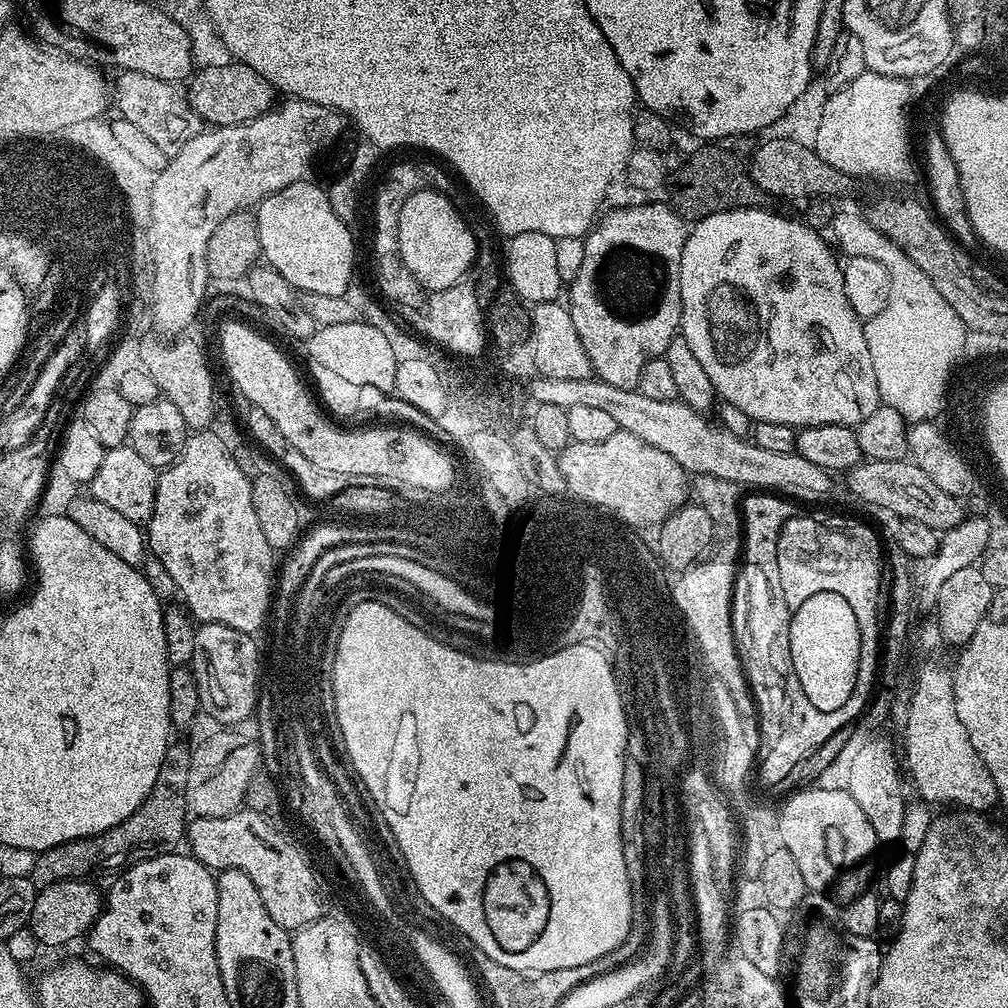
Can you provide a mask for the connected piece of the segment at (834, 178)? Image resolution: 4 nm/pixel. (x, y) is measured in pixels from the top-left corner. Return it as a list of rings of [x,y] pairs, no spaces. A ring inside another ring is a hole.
[[[773,135],[765,144],[752,152],[752,161],[747,161],[748,173],[752,180],[769,197],[781,196],[784,200],[808,200],[811,196],[844,196],[854,184],[853,177],[829,166],[816,153],[815,147],[807,148],[791,138]]]

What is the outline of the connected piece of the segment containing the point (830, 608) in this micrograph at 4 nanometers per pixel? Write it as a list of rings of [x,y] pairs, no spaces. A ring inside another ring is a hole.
[[[831,592],[804,597],[802,606],[798,606],[791,613],[786,631],[786,640],[790,644],[788,653],[792,659],[794,674],[798,674],[798,682],[802,686],[806,698],[810,698],[810,702],[814,702],[814,706],[818,710],[833,712],[838,710],[838,706],[846,706],[846,698],[850,698],[852,691],[856,688],[862,643],[860,624],[862,624],[861,617],[856,616],[854,610],[850,610],[850,602],[846,602],[846,598],[842,598],[842,594],[832,594]]]

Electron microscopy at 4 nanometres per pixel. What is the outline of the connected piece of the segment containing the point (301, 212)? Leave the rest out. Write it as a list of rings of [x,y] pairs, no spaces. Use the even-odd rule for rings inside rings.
[[[308,178],[299,180],[260,201],[254,212],[260,250],[263,259],[268,259],[267,267],[282,274],[297,293],[343,296],[349,291],[348,283],[356,268],[353,229],[334,214],[327,191],[310,181]]]

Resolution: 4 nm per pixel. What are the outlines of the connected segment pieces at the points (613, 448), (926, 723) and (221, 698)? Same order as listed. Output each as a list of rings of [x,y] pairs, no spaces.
[[[618,430],[602,442],[568,443],[558,452],[558,461],[568,492],[576,500],[596,504],[631,526],[659,526],[686,500],[684,469],[670,455],[632,433]]]
[[[928,664],[920,673],[916,676],[916,685],[912,688],[912,694],[907,697],[908,699],[908,712],[907,717],[902,723],[902,729],[904,729],[904,752],[902,748],[902,758],[906,763],[908,762],[908,772],[912,775],[912,784],[916,787],[916,792],[921,801],[927,802],[929,805],[935,806],[935,804],[944,804],[940,806],[955,806],[960,810],[967,810],[969,812],[983,812],[987,813],[988,808],[996,808],[1000,799],[1000,786],[994,782],[994,774],[991,768],[986,766],[986,762],[982,758],[978,758],[978,750],[976,744],[970,742],[970,734],[968,728],[962,726],[961,720],[958,718],[958,709],[954,707],[954,686],[952,685],[951,671],[946,667],[943,668],[940,664]]]
[[[200,624],[194,634],[194,658],[191,662],[192,673],[198,682],[198,698],[203,715],[209,716],[217,725],[238,725],[241,716],[255,713],[256,697],[262,683],[262,671],[260,672],[260,660],[262,652],[249,633],[242,630],[234,630],[234,626],[222,626],[221,624]]]

